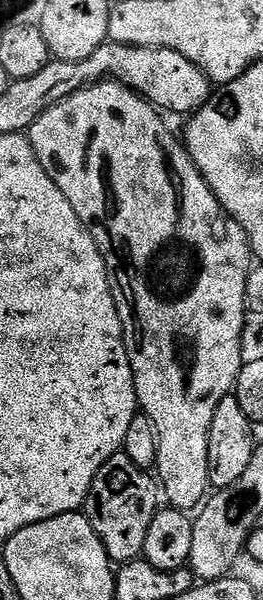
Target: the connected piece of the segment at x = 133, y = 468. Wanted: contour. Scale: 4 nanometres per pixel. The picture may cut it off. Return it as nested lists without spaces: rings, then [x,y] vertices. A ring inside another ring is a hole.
[[[125,452],[108,459],[108,463],[104,463],[100,471],[96,471],[96,479],[92,479],[92,487],[86,496],[84,512],[96,535],[100,535],[100,543],[104,543],[104,551],[108,551],[111,562],[129,563],[142,557],[144,539],[148,539],[148,527],[152,527],[152,519],[160,508],[158,497],[160,501],[160,489],[155,478],[136,463],[132,463],[132,459],[128,459]]]

